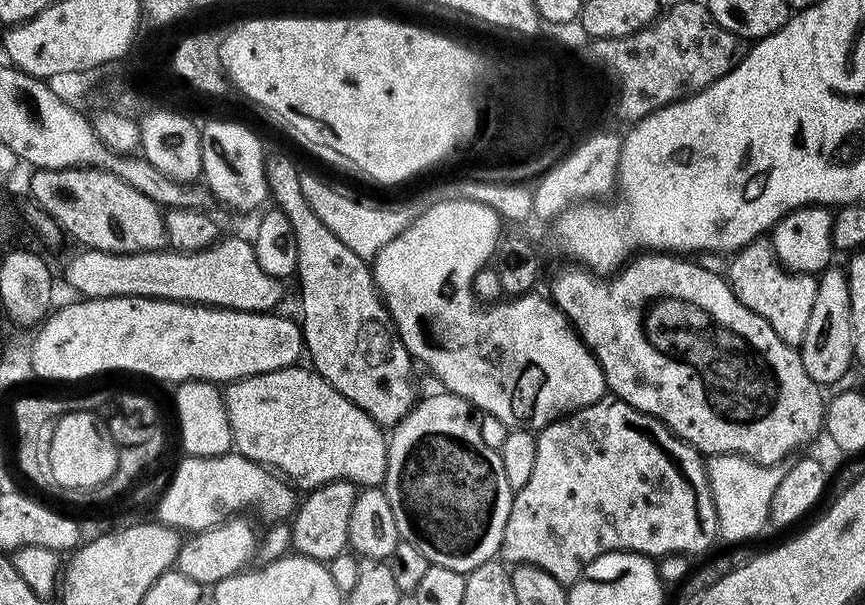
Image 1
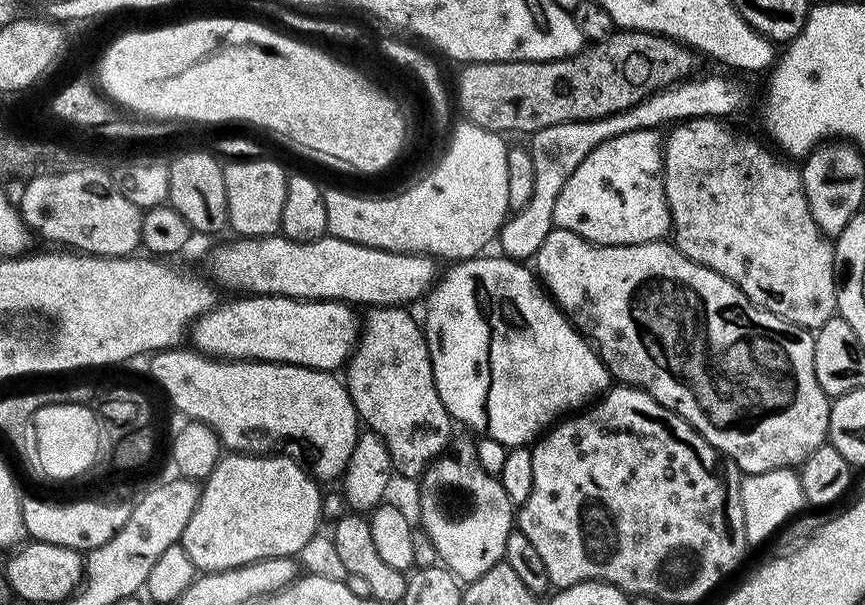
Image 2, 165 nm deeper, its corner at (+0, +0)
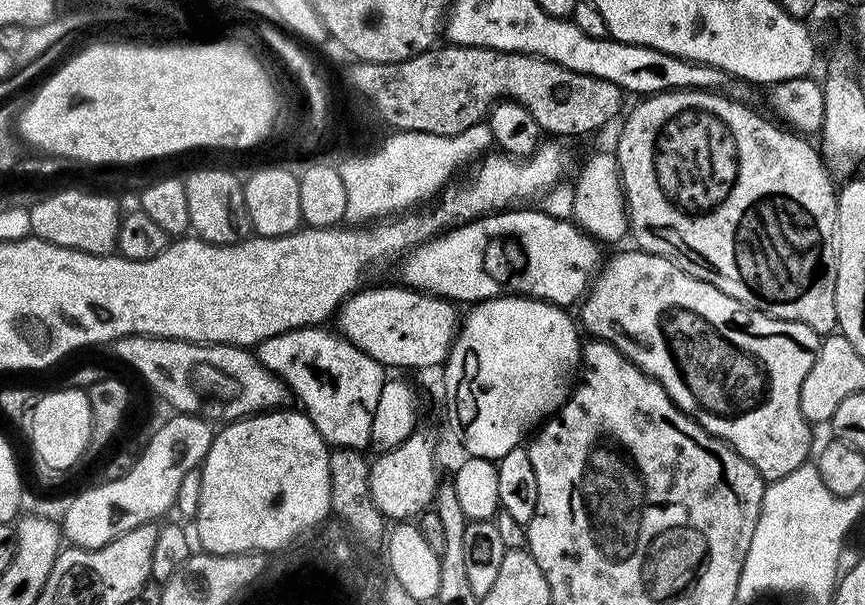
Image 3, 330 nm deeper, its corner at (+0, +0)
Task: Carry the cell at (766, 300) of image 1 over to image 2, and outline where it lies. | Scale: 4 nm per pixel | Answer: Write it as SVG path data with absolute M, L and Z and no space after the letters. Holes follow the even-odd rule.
M720 118L687 119L677 123L671 130L673 130L672 133L669 134L668 132L663 137L663 182L665 200L668 203L671 216L670 236L676 245L676 249L686 258L690 258L694 262L698 262L702 266L722 274L727 280L734 282L734 286L738 286L742 290L742 294L746 294L746 298L757 304L759 308L766 309L770 314L774 314L786 322L797 324L800 328L809 330L821 328L830 317L837 315L836 285L838 283L838 265L834 244L829 237L821 232L820 227L816 225L814 218L810 214L804 187L800 181L800 168L796 166L791 168L788 165L791 163L777 155L763 139L761 139L762 141L755 140L754 137L747 136L746 133L739 132L736 128L731 128L728 122Z

